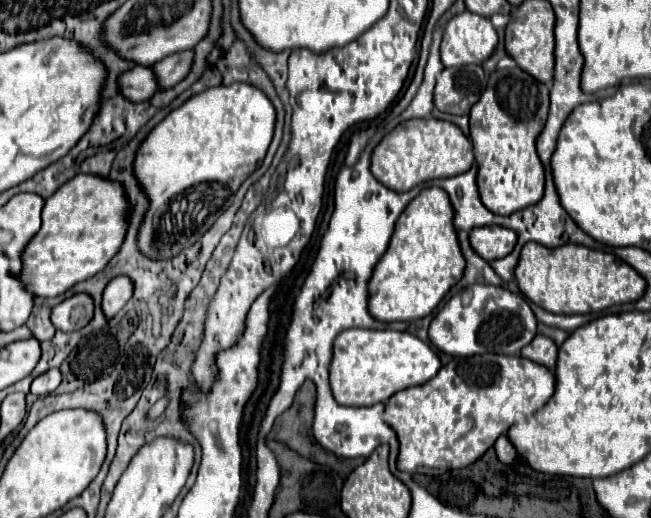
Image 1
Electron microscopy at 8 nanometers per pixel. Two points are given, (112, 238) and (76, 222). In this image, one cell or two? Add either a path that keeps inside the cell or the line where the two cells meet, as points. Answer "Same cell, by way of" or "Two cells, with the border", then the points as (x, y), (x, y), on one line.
Same cell, by way of (88, 225)

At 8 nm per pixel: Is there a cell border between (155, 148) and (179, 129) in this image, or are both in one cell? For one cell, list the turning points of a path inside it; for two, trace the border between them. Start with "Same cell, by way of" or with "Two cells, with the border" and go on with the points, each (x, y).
Same cell, by way of (171, 145)

